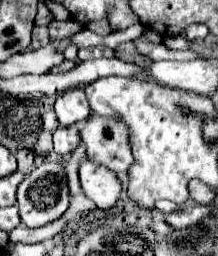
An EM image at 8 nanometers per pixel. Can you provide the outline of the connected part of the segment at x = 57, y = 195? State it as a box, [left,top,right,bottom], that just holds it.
[18,163,70,227]

